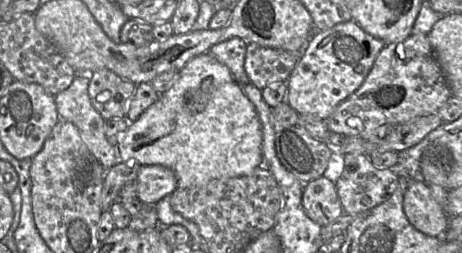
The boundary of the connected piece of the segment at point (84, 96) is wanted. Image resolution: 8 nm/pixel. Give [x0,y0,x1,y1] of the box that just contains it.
[54,75,118,171]

